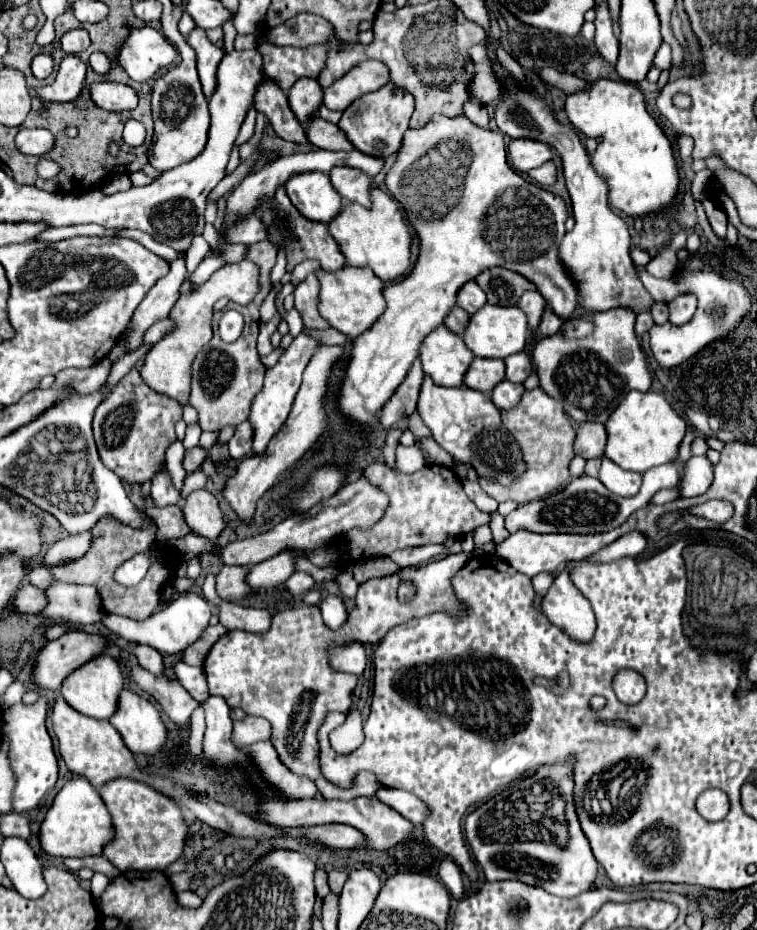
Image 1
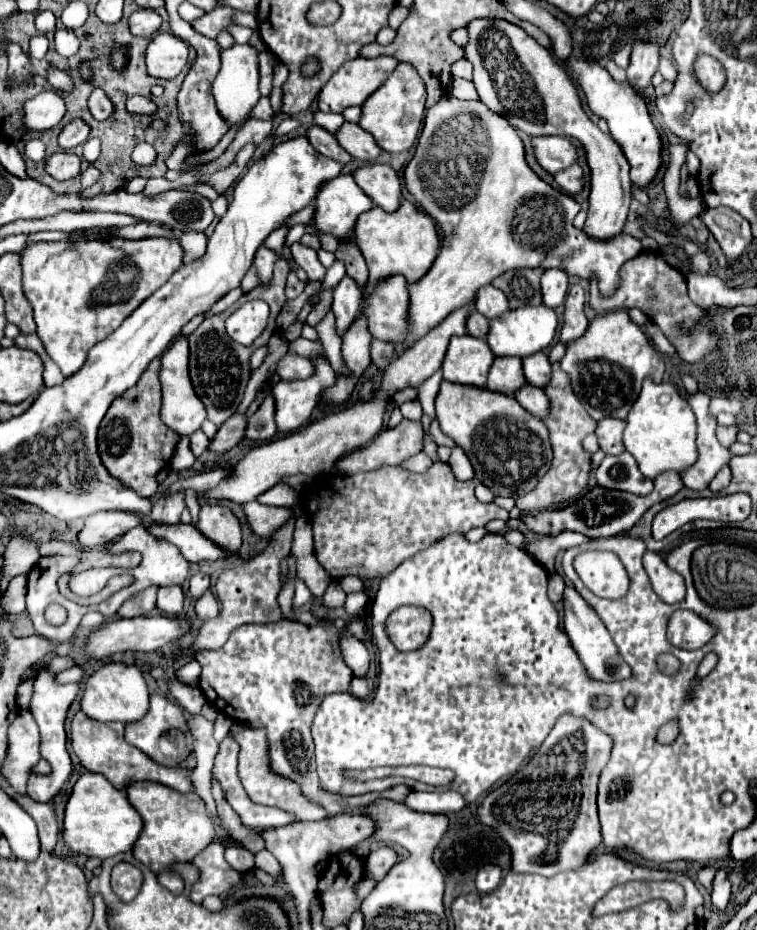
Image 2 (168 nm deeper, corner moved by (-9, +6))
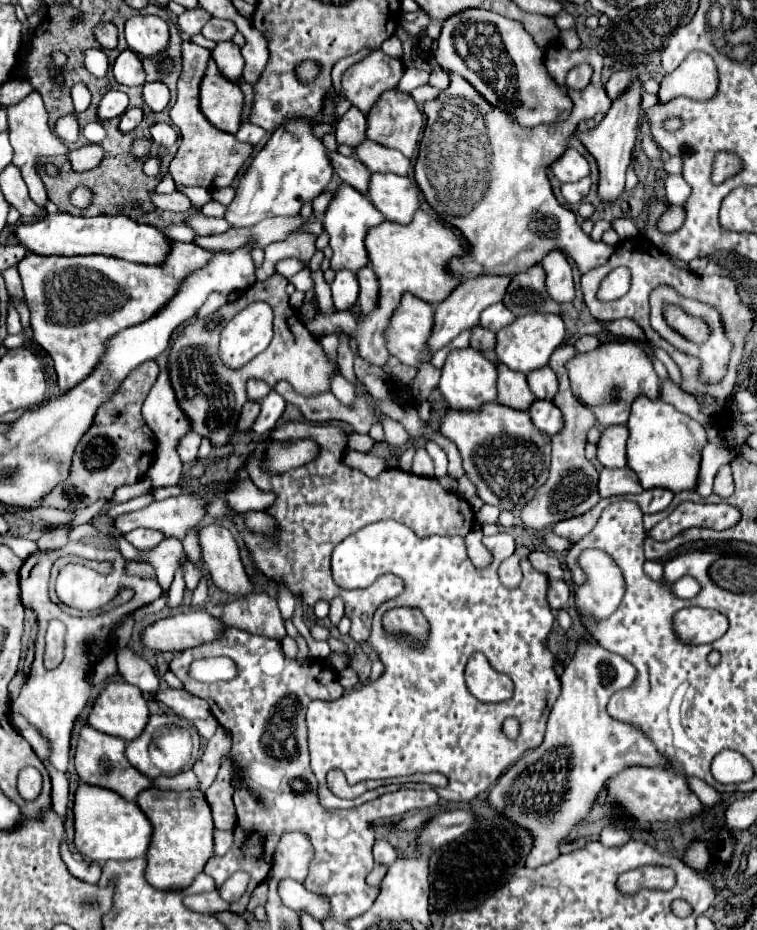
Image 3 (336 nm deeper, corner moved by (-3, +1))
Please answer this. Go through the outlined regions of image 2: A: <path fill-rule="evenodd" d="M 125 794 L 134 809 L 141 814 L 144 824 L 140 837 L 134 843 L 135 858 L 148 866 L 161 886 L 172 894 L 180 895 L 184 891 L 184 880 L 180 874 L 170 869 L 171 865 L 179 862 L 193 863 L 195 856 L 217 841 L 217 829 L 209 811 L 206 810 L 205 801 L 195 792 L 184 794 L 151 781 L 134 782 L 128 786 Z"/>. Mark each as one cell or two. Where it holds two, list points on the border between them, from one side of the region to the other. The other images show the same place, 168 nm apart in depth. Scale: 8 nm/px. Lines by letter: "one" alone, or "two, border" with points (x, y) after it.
A: one

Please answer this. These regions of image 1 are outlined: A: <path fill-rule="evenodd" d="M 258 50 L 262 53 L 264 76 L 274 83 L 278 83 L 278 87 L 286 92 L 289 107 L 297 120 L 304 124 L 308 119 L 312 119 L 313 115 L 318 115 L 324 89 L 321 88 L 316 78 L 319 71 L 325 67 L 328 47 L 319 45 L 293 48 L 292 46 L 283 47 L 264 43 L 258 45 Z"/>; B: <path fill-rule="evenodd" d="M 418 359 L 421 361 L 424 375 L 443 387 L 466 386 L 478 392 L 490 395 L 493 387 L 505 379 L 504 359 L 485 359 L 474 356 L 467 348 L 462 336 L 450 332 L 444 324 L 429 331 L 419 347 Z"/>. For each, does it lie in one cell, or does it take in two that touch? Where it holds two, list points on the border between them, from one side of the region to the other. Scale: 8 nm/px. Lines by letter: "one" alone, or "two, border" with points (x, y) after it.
A: two, border (315, 79), (305, 76), (300, 77), (289, 88), (288, 93)
B: two, border (474, 356), (464, 371), (462, 384)

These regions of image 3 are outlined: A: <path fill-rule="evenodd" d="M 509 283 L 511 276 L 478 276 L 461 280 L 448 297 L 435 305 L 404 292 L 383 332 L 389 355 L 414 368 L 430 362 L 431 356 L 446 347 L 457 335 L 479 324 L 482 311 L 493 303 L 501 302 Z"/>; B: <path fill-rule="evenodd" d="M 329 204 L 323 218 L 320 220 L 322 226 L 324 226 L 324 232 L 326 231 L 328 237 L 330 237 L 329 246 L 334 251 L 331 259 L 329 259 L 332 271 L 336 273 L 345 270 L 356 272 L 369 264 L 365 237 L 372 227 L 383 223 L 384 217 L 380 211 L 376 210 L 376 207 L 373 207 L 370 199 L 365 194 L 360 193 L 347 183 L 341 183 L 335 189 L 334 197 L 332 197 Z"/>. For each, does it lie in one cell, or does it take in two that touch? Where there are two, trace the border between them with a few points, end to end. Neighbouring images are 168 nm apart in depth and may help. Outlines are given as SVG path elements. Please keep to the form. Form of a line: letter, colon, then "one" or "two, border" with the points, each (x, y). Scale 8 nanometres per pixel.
A: two, border (434, 305), (432, 325), (426, 341), (426, 349), (431, 355)
B: one

